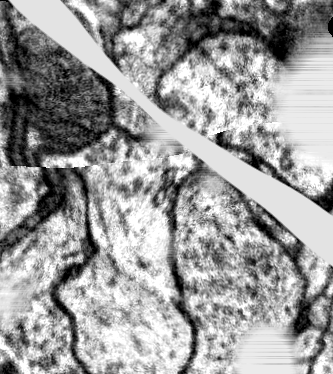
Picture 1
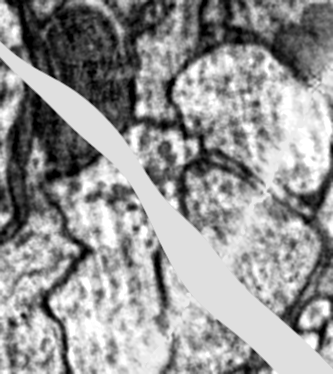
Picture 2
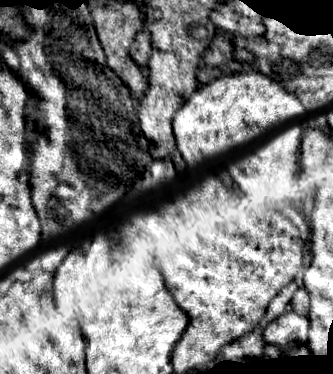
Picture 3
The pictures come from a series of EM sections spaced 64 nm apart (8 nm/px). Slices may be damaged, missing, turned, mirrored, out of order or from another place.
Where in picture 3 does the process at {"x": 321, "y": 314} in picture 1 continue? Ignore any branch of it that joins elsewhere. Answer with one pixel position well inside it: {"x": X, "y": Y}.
{"x": 300, "y": 304}

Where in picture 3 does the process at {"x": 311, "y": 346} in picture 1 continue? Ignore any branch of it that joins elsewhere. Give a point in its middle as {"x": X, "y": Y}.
{"x": 293, "y": 328}

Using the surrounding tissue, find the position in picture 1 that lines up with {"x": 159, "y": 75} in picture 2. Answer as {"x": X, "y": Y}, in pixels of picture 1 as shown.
{"x": 147, "y": 78}

